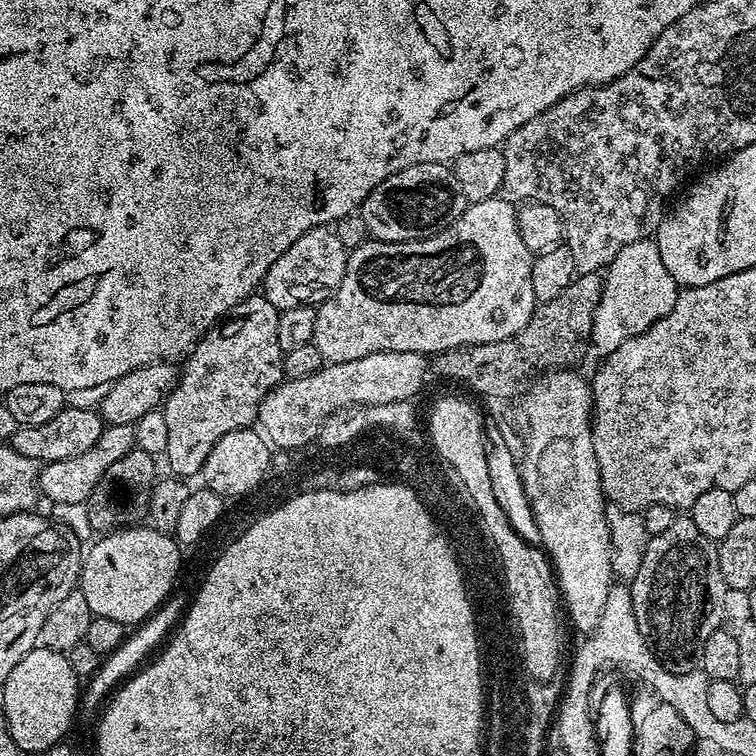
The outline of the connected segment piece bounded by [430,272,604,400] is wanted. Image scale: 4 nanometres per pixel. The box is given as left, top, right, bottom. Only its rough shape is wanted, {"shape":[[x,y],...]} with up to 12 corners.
{"shape":[[577,275],[502,342],[437,352],[431,371],[488,400],[590,352],[603,289]]}

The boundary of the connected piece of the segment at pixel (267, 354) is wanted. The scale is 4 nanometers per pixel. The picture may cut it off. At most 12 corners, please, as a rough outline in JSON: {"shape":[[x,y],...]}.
{"shape":[[248,296],[162,405],[173,477],[284,383],[280,309]]}

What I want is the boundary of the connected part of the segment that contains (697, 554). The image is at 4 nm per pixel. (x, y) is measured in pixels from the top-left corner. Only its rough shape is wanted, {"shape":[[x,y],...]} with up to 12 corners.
{"shape":[[691,518],[649,539],[638,632],[676,676],[723,621],[717,545]]}

